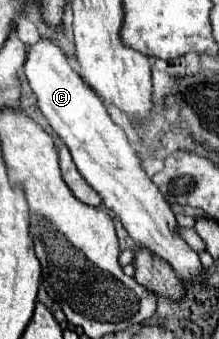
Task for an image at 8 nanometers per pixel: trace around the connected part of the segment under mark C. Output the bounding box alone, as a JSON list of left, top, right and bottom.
[23,38,201,280]

